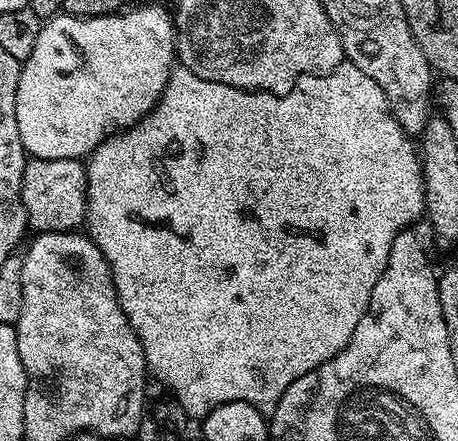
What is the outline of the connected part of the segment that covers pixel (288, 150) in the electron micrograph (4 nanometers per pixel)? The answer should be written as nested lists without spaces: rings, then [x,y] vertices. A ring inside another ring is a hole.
[[[347,61],[339,63],[333,71],[325,75],[304,75],[285,95],[272,95],[269,91],[244,91],[241,87],[234,85],[206,81],[202,77],[190,73],[190,69],[179,65],[173,66],[166,89],[153,111],[144,119],[139,119],[132,127],[127,127],[125,131],[111,135],[105,143],[98,145],[92,154],[87,156],[86,166],[88,168],[86,234],[89,239],[94,240],[100,246],[106,257],[108,267],[112,270],[114,289],[118,301],[122,305],[122,313],[126,313],[126,321],[130,321],[130,325],[142,345],[144,359],[148,362],[149,368],[154,372],[155,378],[157,375],[173,391],[169,392],[174,396],[176,402],[183,405],[189,417],[196,417],[196,415],[203,417],[210,414],[212,408],[226,405],[230,401],[246,401],[250,405],[259,407],[261,413],[266,417],[271,416],[272,408],[278,405],[282,393],[286,393],[286,389],[290,385],[294,385],[294,381],[298,381],[298,377],[302,377],[306,373],[310,373],[310,369],[330,361],[330,357],[337,355],[352,340],[354,329],[358,329],[358,321],[362,321],[362,317],[368,311],[370,293],[374,293],[374,285],[378,285],[378,277],[382,277],[382,273],[386,269],[390,257],[388,248],[394,245],[394,237],[398,237],[400,231],[411,228],[412,222],[419,215],[421,218],[425,214],[422,159],[418,154],[418,147],[413,136],[407,135],[402,129],[402,125],[398,125],[398,121],[386,101],[386,93],[382,93],[382,89],[378,89],[376,82],[370,77],[366,77],[366,73],[362,73],[362,69],[358,69],[353,63]]]

